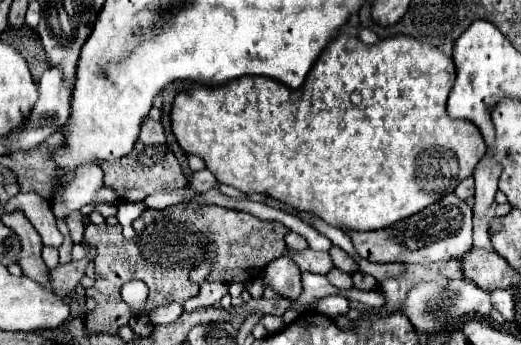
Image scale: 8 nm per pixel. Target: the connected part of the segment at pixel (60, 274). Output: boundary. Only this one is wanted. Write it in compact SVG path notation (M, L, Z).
M78 260L78 262L68 262L64 266L58 266L50 272L52 278L52 290L62 296L62 298L74 298L76 286L80 284L84 272L86 272L88 260Z

